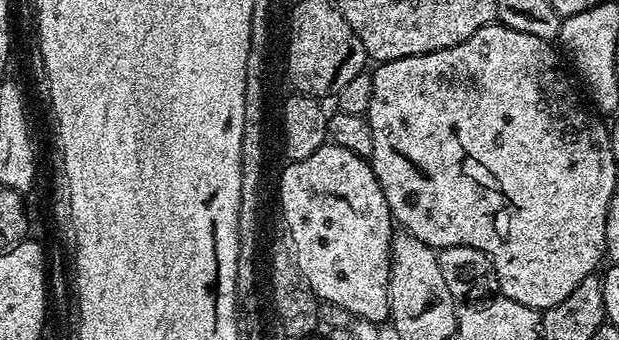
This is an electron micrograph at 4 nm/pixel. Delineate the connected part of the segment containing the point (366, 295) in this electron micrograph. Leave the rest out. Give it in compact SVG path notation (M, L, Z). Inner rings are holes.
M327 142L319 150L315 150L315 154L311 154L311 158L303 158L302 160L294 160L286 163L280 169L279 179L279 199L281 202L282 214L285 218L285 226L290 232L293 239L293 252L295 253L296 262L299 270L302 272L303 278L309 283L313 295L318 301L326 300L333 302L338 306L350 312L353 318L362 316L371 322L381 324L389 320L389 267L391 266L391 242L393 241L393 233L395 231L395 221L393 213L387 206L387 198L383 194L383 190L379 186L379 182L373 173L373 165L368 159L359 154L355 154L351 150L347 150L338 144Z

